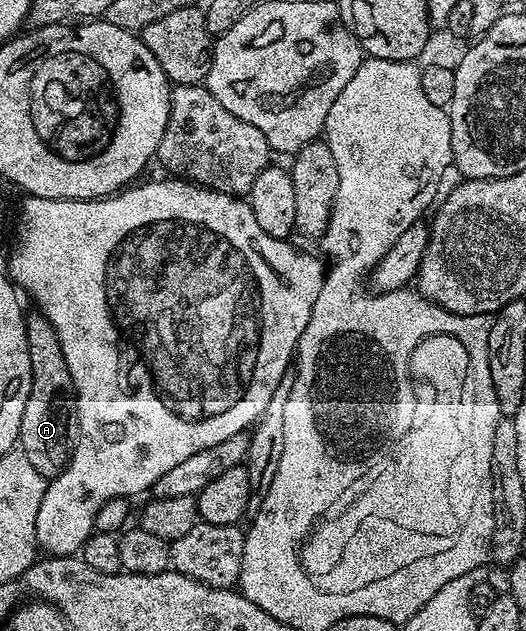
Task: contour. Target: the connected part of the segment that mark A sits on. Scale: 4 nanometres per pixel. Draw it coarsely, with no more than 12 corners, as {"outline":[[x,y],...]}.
{"outline":[[46,317],[26,320],[32,389],[19,451],[61,476],[80,435],[70,366]]}

